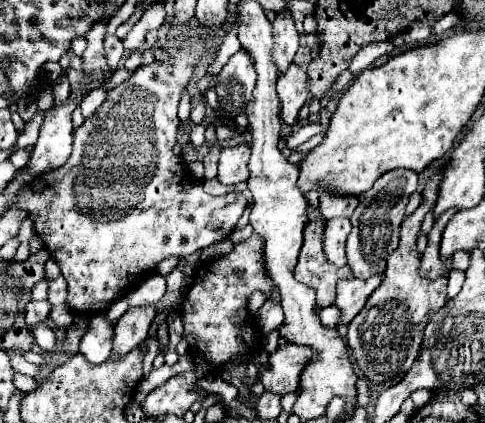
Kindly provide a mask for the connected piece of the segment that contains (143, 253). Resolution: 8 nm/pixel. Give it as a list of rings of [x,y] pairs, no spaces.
[[[206,35],[184,37],[182,43],[180,43],[180,47],[176,47],[174,51],[168,53],[168,59],[166,59],[166,61],[154,61],[154,63],[150,63],[150,65],[138,67],[138,69],[132,73],[130,79],[126,79],[126,81],[120,83],[118,87],[110,89],[108,95],[106,95],[106,101],[102,103],[102,107],[96,109],[96,115],[92,115],[92,119],[86,119],[86,121],[74,131],[74,151],[72,151],[70,159],[68,159],[62,167],[40,175],[40,179],[34,181],[34,191],[32,191],[32,187],[26,187],[26,189],[24,189],[24,195],[20,195],[20,199],[16,201],[16,207],[28,211],[30,219],[34,221],[36,233],[38,233],[38,235],[42,237],[42,241],[44,241],[44,247],[50,251],[50,255],[52,255],[54,261],[58,263],[58,267],[60,267],[60,271],[62,271],[62,275],[64,275],[64,279],[66,279],[66,283],[68,283],[68,305],[70,305],[70,309],[76,311],[76,313],[88,313],[88,315],[92,315],[92,313],[104,313],[110,303],[114,303],[116,299],[120,299],[120,297],[126,293],[126,291],[122,291],[122,289],[132,287],[132,285],[142,277],[142,273],[144,273],[146,269],[158,265],[162,259],[166,259],[166,257],[170,257],[170,255],[188,257],[190,253],[194,253],[194,251],[198,251],[198,249],[204,249],[204,247],[208,247],[208,245],[212,245],[212,243],[218,243],[218,241],[226,239],[226,237],[234,231],[238,219],[242,217],[242,213],[244,213],[244,209],[246,209],[246,205],[248,205],[248,201],[246,201],[246,197],[244,197],[242,193],[228,193],[228,195],[222,195],[222,197],[214,197],[214,195],[204,193],[204,189],[202,189],[200,183],[190,183],[190,187],[184,191],[184,189],[182,189],[182,183],[188,179],[188,169],[184,167],[184,163],[180,161],[180,157],[174,157],[174,153],[172,153],[172,147],[174,147],[174,143],[176,143],[176,129],[178,129],[178,115],[176,115],[176,113],[178,113],[178,103],[180,103],[180,97],[182,97],[188,81],[190,81],[192,75],[194,75],[196,65],[204,59],[206,49],[208,49],[206,45],[208,45],[210,39],[212,39],[212,37],[206,37]]]

